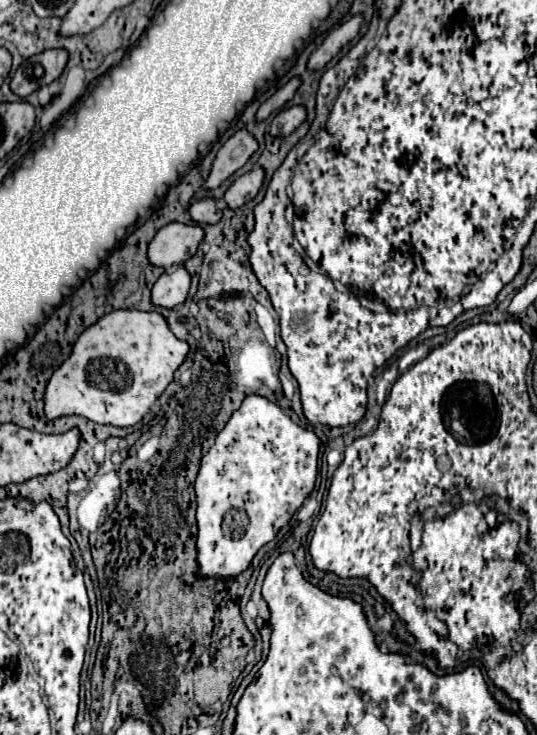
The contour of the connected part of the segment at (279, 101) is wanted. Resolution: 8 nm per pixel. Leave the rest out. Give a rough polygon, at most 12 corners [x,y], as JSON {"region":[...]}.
{"region":[[291,78],[261,104],[257,120],[265,120],[295,96],[301,78]]}

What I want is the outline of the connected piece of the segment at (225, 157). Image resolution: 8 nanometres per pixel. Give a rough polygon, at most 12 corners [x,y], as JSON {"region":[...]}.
{"region":[[237,130],[217,152],[205,188],[213,190],[259,148]]}

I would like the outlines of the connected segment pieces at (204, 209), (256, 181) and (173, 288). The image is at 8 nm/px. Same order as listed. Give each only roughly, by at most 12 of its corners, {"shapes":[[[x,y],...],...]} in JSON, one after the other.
{"shapes":[[[215,198],[191,204],[189,214],[197,224],[217,224],[221,210]],[[263,168],[239,176],[225,192],[229,208],[239,208],[257,196]],[[183,264],[167,268],[153,286],[153,304],[175,308],[189,292]]]}

